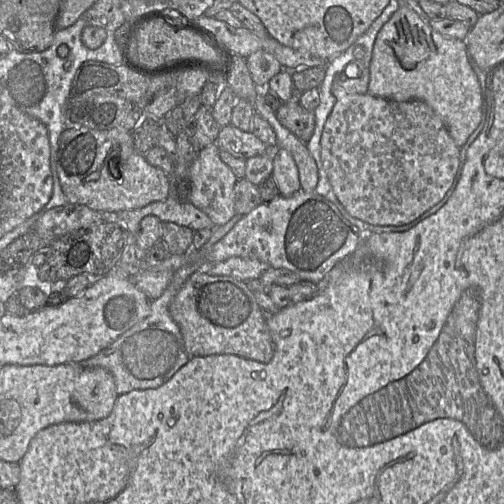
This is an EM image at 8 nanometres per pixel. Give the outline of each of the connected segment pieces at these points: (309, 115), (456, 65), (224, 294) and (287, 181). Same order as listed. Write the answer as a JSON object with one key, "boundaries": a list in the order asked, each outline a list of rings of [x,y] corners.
{"boundaries":[[[[298,101],[283,102],[276,112],[278,121],[302,142],[307,143],[315,128],[313,111],[304,109]]],[[[401,6],[394,12],[377,34],[370,62],[368,92],[398,102],[413,99],[425,102],[443,121],[459,148],[481,123],[483,115],[483,91],[470,63],[465,40],[440,34],[408,6]]],[[[199,270],[188,277],[169,305],[190,358],[232,354],[262,363],[271,361],[274,343],[254,293],[245,281]]],[[[267,146],[272,151],[272,176],[277,182],[279,195],[290,197],[301,189],[299,171],[290,152],[278,146]]]]}

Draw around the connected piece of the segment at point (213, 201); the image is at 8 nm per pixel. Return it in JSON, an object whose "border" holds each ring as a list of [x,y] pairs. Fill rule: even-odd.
{"border":[[[217,144],[202,148],[190,167],[192,190],[189,202],[206,213],[215,226],[227,224],[236,215],[234,187],[238,180],[229,166],[220,159],[219,152]]]}

